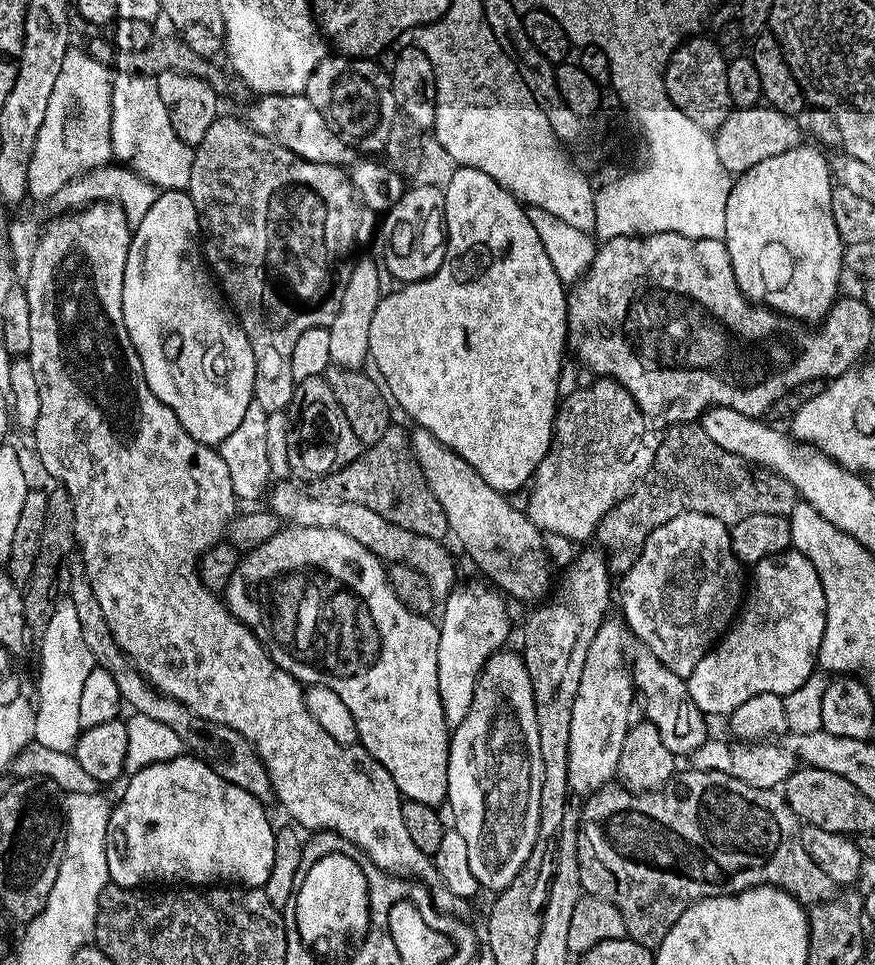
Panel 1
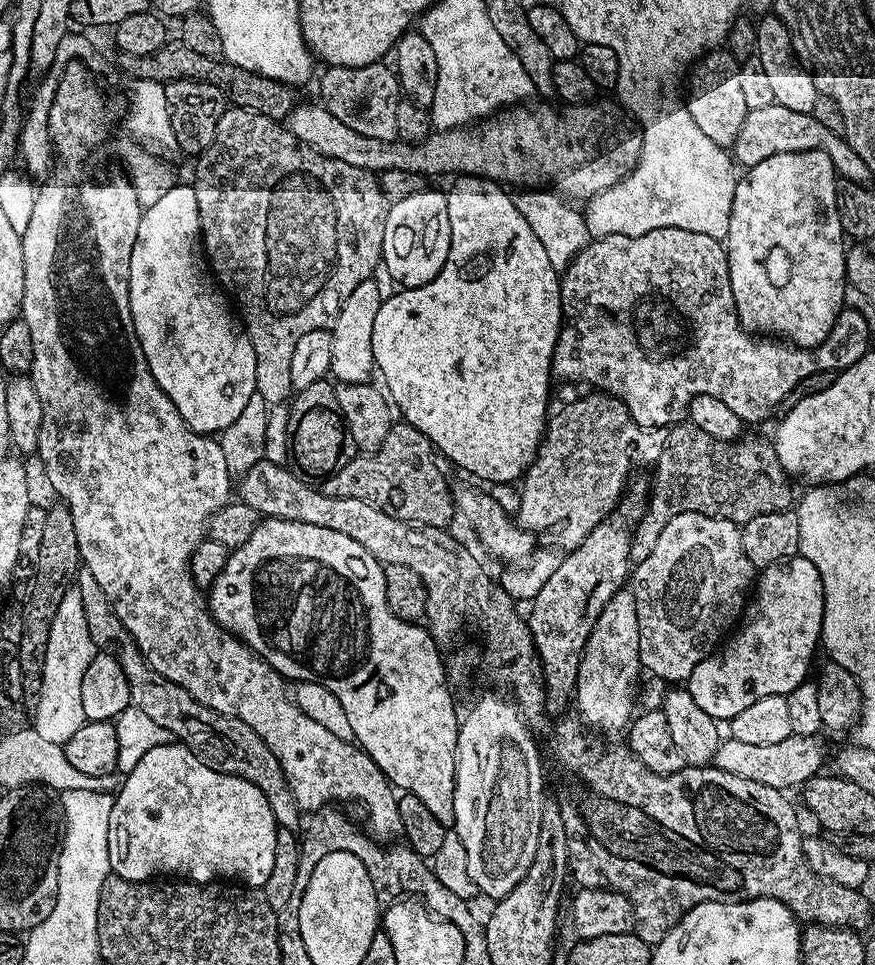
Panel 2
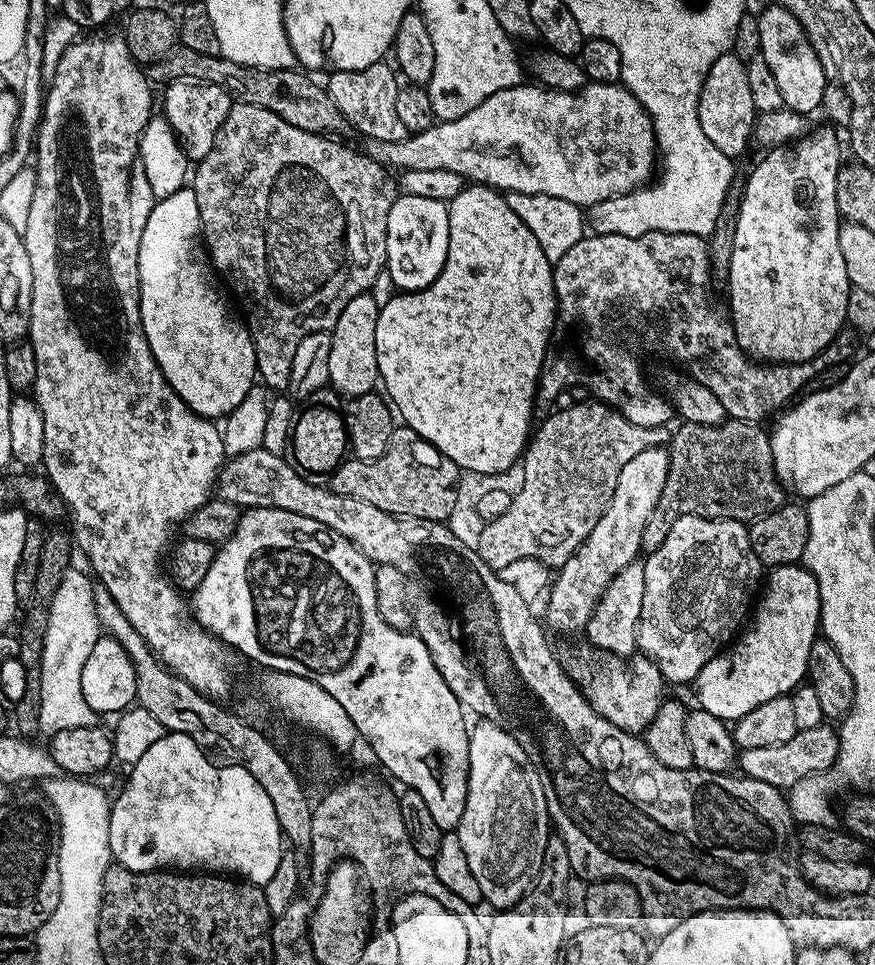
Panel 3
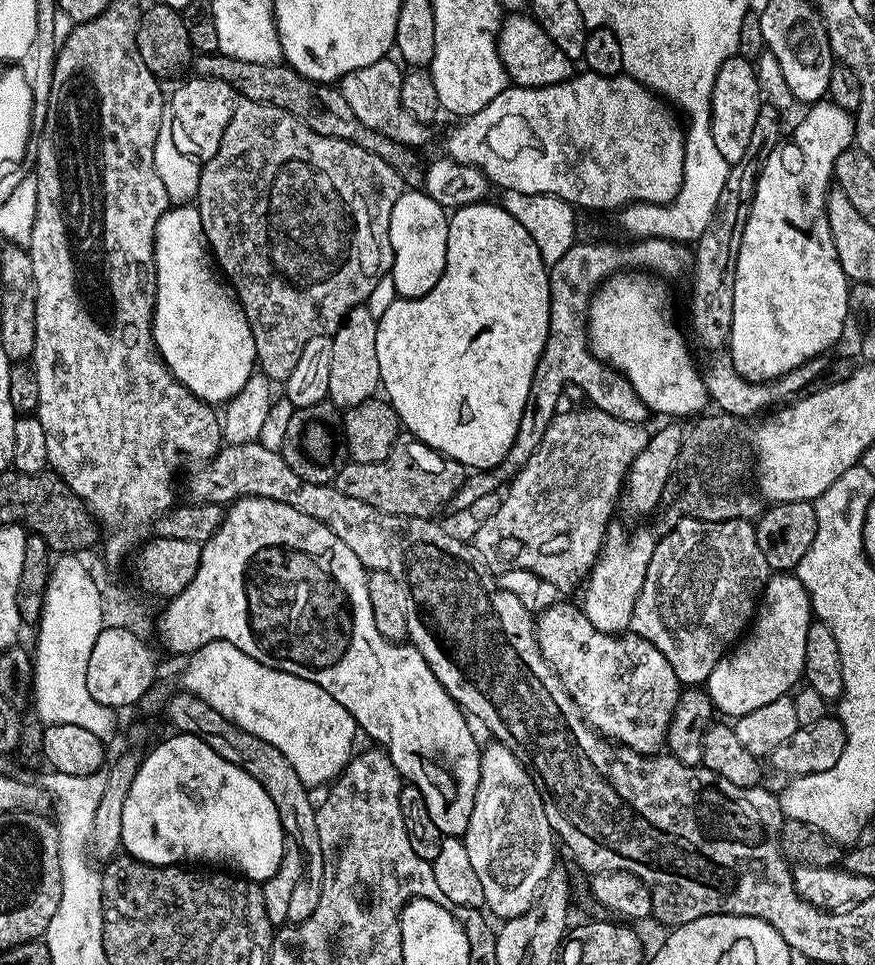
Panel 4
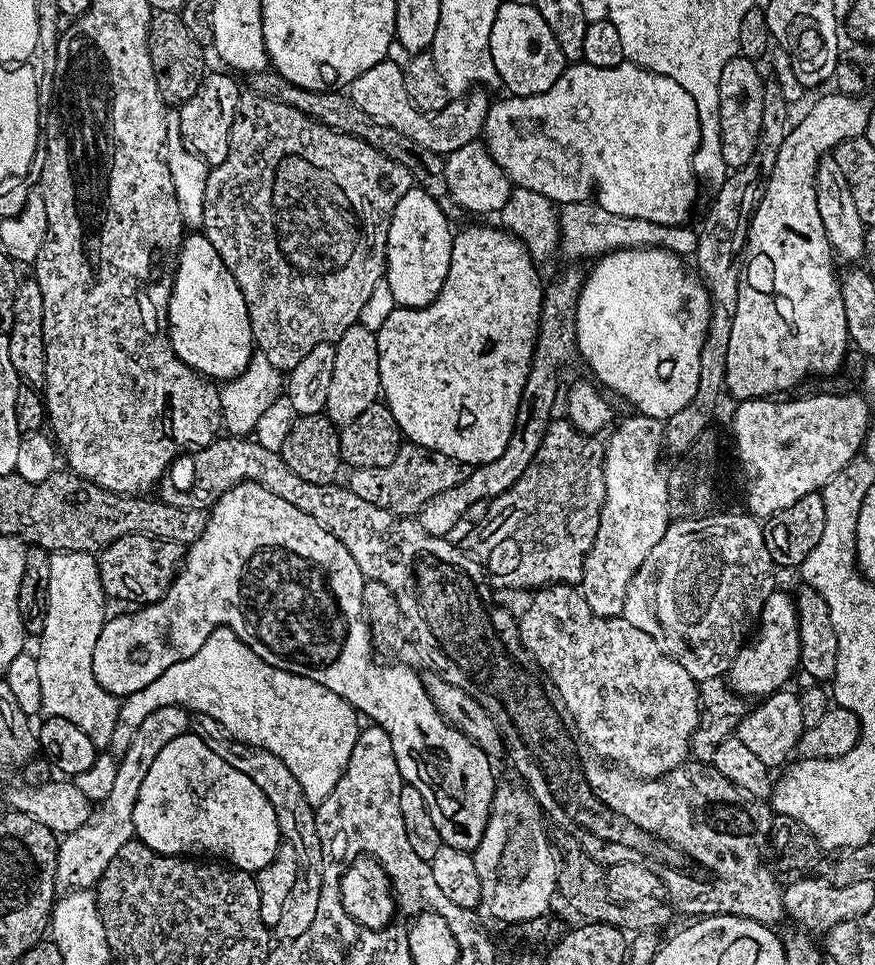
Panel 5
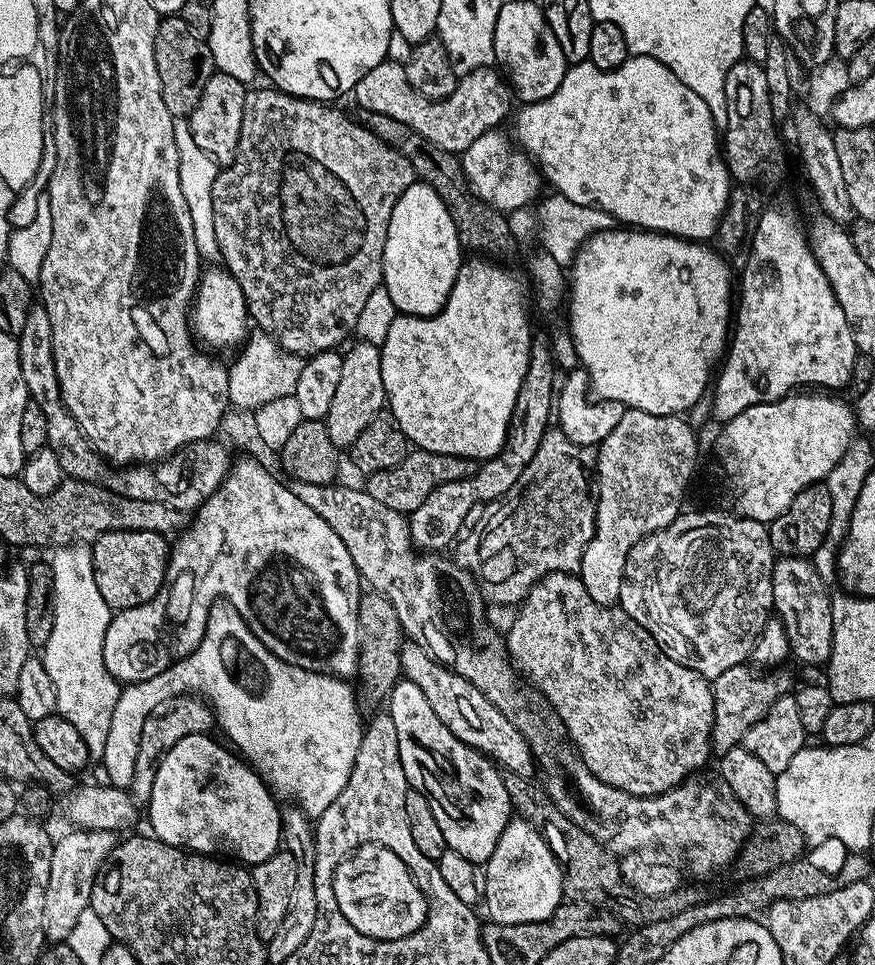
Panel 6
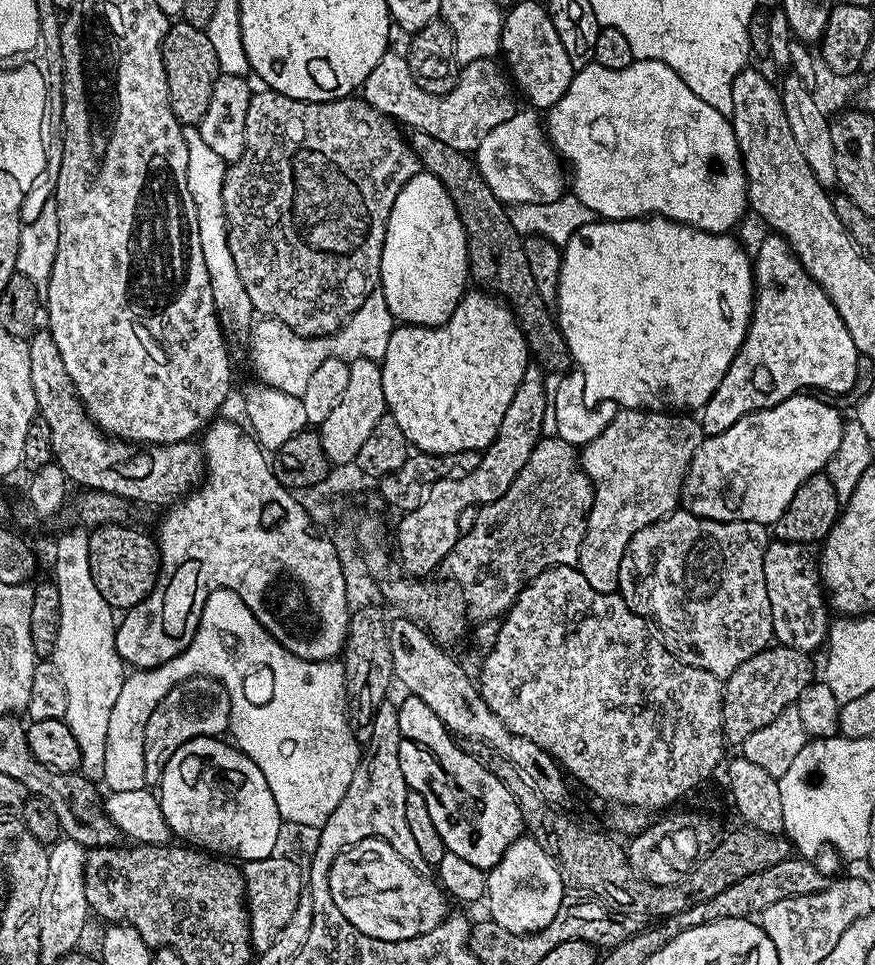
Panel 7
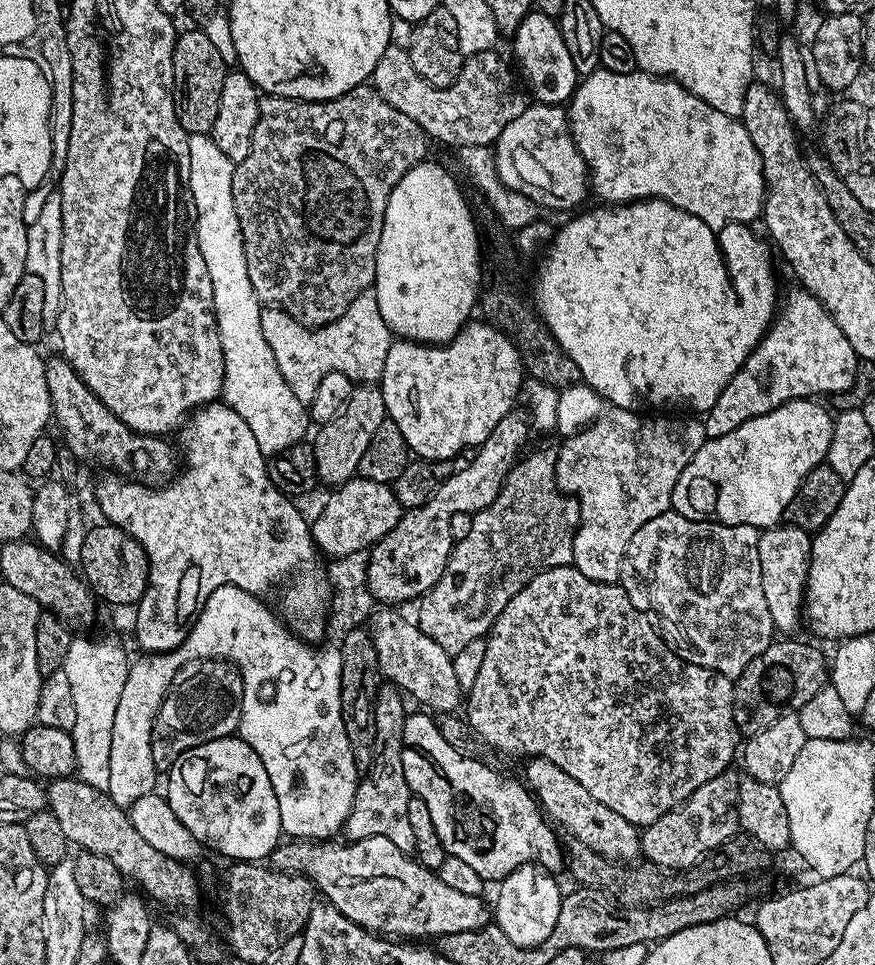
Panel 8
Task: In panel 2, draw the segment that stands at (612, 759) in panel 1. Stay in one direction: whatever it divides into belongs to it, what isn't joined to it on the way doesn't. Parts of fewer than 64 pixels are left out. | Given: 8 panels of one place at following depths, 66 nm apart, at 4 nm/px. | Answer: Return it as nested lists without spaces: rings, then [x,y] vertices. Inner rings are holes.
[[[625,586],[606,602],[584,647],[574,693],[574,708],[576,704],[580,711],[579,719],[589,729],[623,733],[634,716],[632,699],[636,696],[636,679],[640,672],[642,665],[636,594],[631,587]]]

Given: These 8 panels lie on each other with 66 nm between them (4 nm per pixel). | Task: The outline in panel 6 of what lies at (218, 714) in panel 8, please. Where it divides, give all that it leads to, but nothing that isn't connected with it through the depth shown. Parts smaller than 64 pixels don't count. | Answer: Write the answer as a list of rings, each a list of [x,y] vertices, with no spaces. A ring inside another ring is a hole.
[[[185,694],[175,696],[159,706],[154,706],[150,714],[142,722],[142,734],[140,741],[136,744],[136,761],[134,762],[134,778],[130,785],[130,792],[133,797],[146,798],[154,786],[154,774],[156,765],[174,746],[174,742],[182,742],[190,734],[199,732],[207,733],[208,727],[214,724],[214,713],[207,700],[199,694]]]

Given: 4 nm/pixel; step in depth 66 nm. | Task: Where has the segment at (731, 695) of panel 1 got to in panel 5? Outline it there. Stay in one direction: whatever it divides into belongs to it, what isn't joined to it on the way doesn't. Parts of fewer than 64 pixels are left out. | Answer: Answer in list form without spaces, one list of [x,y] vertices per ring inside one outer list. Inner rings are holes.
[[[773,590],[770,598],[760,611],[758,627],[750,642],[745,643],[726,673],[727,683],[740,698],[763,698],[779,692],[784,684],[800,668],[800,635],[798,634],[798,614],[791,595]]]

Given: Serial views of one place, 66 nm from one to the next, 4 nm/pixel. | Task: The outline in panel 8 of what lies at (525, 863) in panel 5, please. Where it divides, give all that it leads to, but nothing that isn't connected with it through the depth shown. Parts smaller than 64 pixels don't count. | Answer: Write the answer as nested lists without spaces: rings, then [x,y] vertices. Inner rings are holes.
[[[530,863],[514,869],[509,876],[499,881],[496,908],[494,904],[494,924],[502,930],[502,934],[506,934],[506,938],[510,938],[510,942],[514,942],[514,946],[533,948],[550,938],[550,930],[554,930],[554,922],[558,922],[562,899],[562,891],[556,885],[556,879],[553,873]]]

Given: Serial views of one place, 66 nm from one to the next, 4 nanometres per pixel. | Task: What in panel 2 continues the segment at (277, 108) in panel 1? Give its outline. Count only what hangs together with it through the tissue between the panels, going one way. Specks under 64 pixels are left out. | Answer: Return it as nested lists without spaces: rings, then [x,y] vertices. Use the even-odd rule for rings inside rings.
[[[316,102],[313,104],[297,103],[286,117],[286,127],[294,134],[294,138],[298,138],[302,144],[310,146],[315,152],[321,152],[322,155],[330,158],[338,158],[338,162],[350,162],[350,166],[358,166],[373,174],[398,170],[431,178],[431,176],[438,175],[439,172],[456,172],[455,174],[466,176],[483,176],[490,180],[503,182],[505,185],[551,186],[563,193],[565,197],[587,198],[597,196],[602,190],[610,190],[610,186],[625,180],[634,171],[640,160],[640,151],[644,141],[639,127],[629,119],[619,103],[596,103],[573,104],[565,107],[563,109],[565,112],[559,112],[556,108],[516,106],[495,118],[485,119],[483,123],[471,130],[462,127],[433,131],[419,144],[366,138],[362,134],[358,134],[358,130],[350,130],[350,126],[346,126],[346,122],[338,122],[338,118],[334,118],[334,114],[330,114]]]

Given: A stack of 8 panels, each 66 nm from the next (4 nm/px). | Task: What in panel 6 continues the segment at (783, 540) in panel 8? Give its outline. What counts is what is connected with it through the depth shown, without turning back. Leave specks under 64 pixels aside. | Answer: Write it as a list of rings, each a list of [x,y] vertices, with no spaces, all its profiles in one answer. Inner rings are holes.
[[[782,556],[772,565],[772,606],[782,622],[788,639],[788,651],[804,664],[827,665],[832,658],[834,618],[833,593],[818,574],[815,563],[802,556]]]

